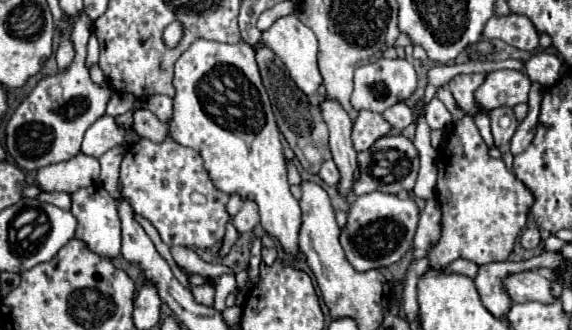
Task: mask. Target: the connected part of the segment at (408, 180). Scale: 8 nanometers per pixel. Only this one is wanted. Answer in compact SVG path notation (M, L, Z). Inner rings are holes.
M402 134L382 136L380 140L376 140L376 144L370 150L364 150L358 154L354 194L362 196L374 190L388 192L388 194L400 194L402 190L410 192L416 184L416 176L418 176L418 152L414 144Z

